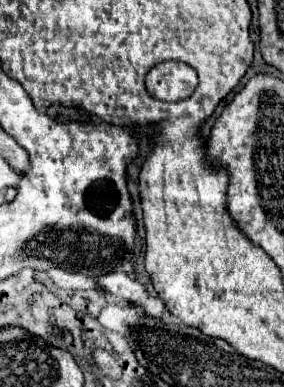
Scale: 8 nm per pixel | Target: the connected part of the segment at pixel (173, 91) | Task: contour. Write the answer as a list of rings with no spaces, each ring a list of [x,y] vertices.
[[[162,62],[146,74],[146,90],[156,100],[184,100],[198,84],[196,72],[184,62]]]

